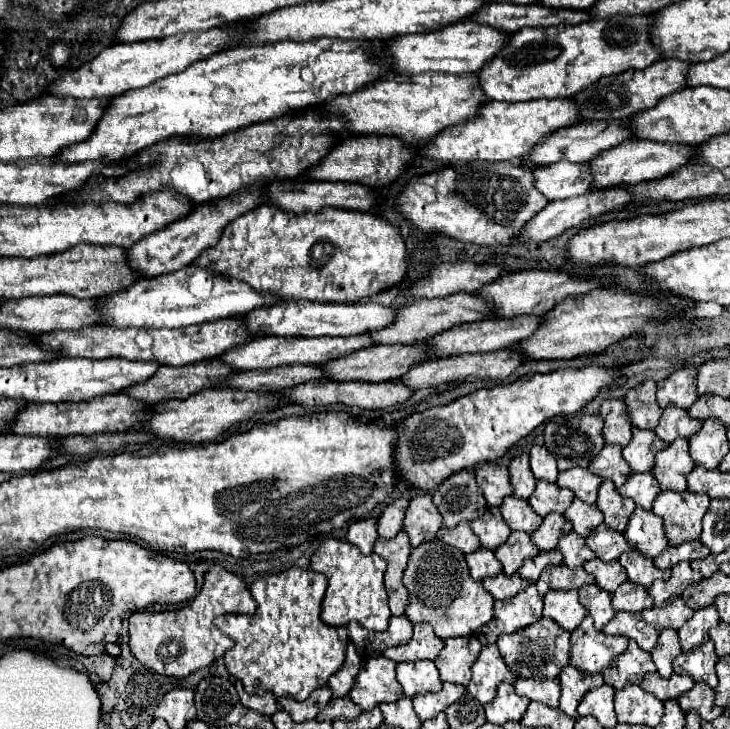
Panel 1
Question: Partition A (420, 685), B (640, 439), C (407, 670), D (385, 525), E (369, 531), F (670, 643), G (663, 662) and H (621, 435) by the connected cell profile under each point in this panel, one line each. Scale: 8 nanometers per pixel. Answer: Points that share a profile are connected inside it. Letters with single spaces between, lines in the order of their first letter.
A C
B
D
E
F G
H

